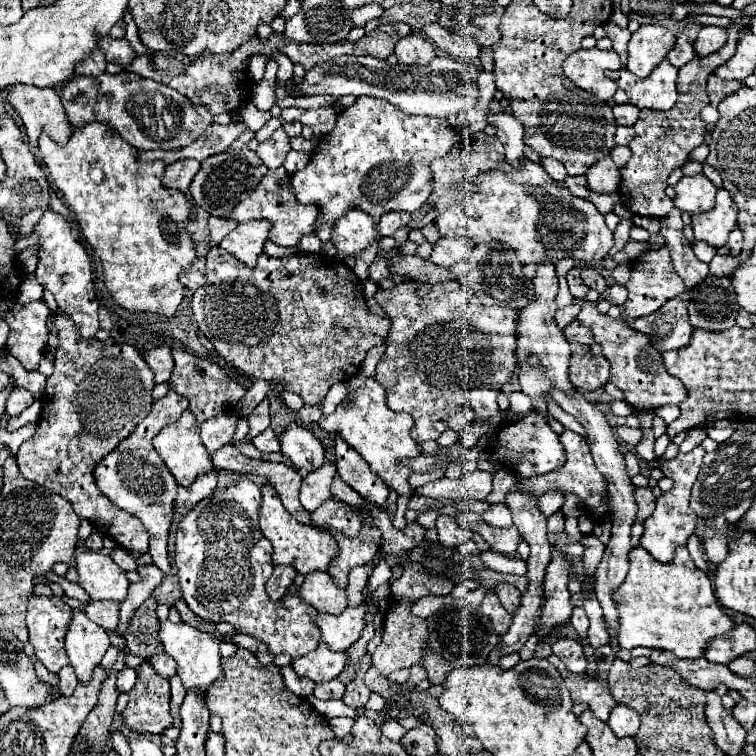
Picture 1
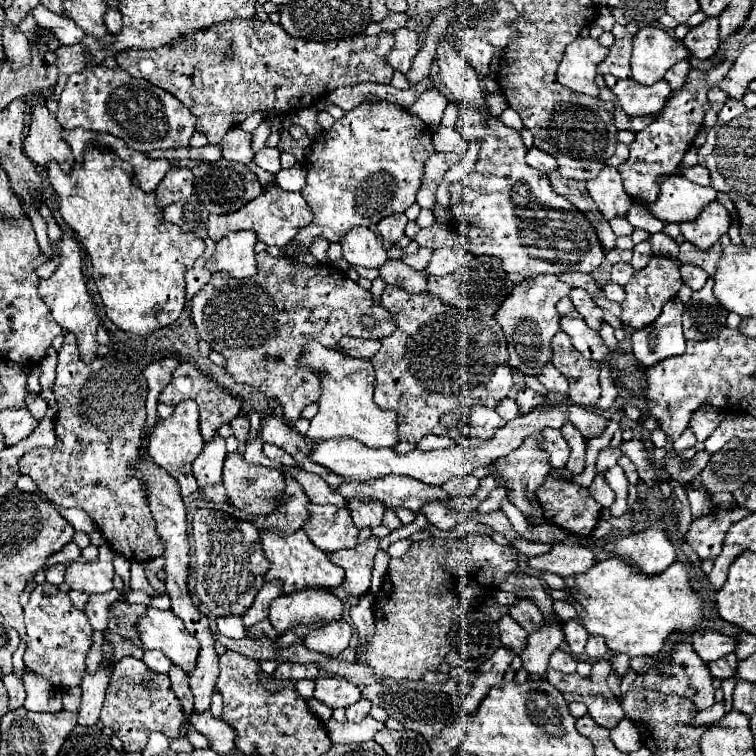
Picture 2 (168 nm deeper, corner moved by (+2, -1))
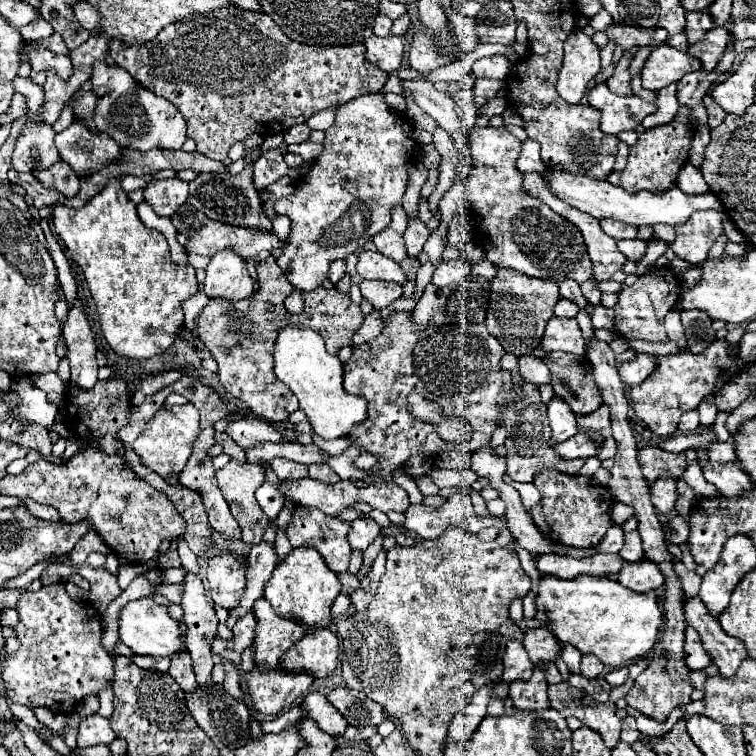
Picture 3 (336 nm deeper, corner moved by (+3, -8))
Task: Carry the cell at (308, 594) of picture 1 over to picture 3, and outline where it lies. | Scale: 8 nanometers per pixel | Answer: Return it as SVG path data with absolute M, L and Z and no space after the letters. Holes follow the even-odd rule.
M266 598L254 602L256 632L254 632L254 664L260 672L270 672L278 666L280 656L304 636L304 628L298 622L288 622L270 610Z

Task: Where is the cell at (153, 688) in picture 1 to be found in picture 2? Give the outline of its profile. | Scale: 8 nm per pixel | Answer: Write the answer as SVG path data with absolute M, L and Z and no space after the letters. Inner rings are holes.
M125 657L115 665L109 695L101 709L101 723L113 729L113 733L121 739L125 753L141 753L153 731L161 731L167 737L183 735L183 711L171 691L169 677L153 673L135 657Z

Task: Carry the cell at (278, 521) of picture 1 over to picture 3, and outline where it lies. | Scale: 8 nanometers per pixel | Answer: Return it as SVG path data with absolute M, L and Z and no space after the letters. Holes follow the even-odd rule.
M294 548L286 556L286 560L276 566L264 590L264 596L270 600L276 614L300 622L306 628L326 628L332 622L330 606L338 594L340 594L338 576L326 566L324 558L314 548Z

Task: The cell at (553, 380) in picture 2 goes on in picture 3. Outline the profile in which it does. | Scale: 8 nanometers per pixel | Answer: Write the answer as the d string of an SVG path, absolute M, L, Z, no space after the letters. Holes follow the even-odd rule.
M534 354L518 356L518 368L520 368L520 376L526 378L526 380L530 380L536 386L542 386L542 384L550 382L550 370Z

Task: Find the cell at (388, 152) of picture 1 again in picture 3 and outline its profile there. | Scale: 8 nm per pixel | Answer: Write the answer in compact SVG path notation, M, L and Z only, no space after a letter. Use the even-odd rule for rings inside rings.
M380 92L358 96L338 108L334 126L326 130L322 156L312 164L310 172L296 186L294 194L284 196L274 204L278 214L286 214L292 220L288 244L276 258L276 264L294 288L302 292L316 290L328 278L328 268L334 260L344 260L346 256L358 252L370 240L370 236L382 232L390 224L390 210L400 204L406 192L406 164L410 162L410 156L414 156L416 148L416 142L408 136L410 130L410 122L388 110Z

